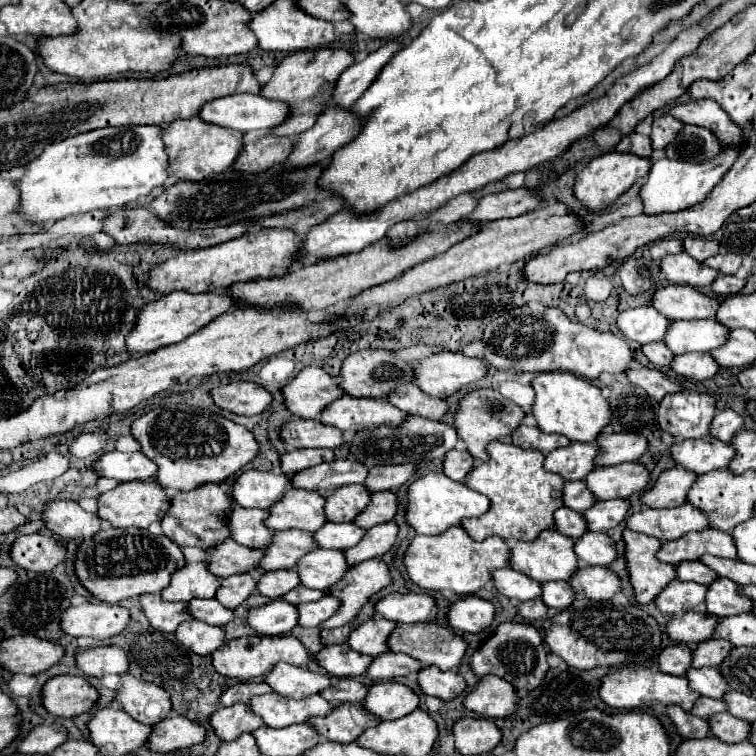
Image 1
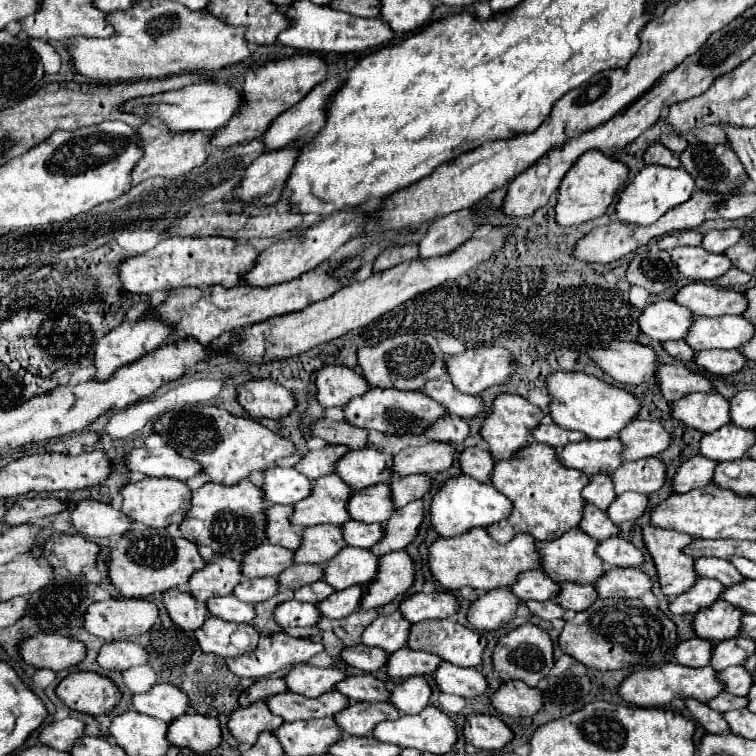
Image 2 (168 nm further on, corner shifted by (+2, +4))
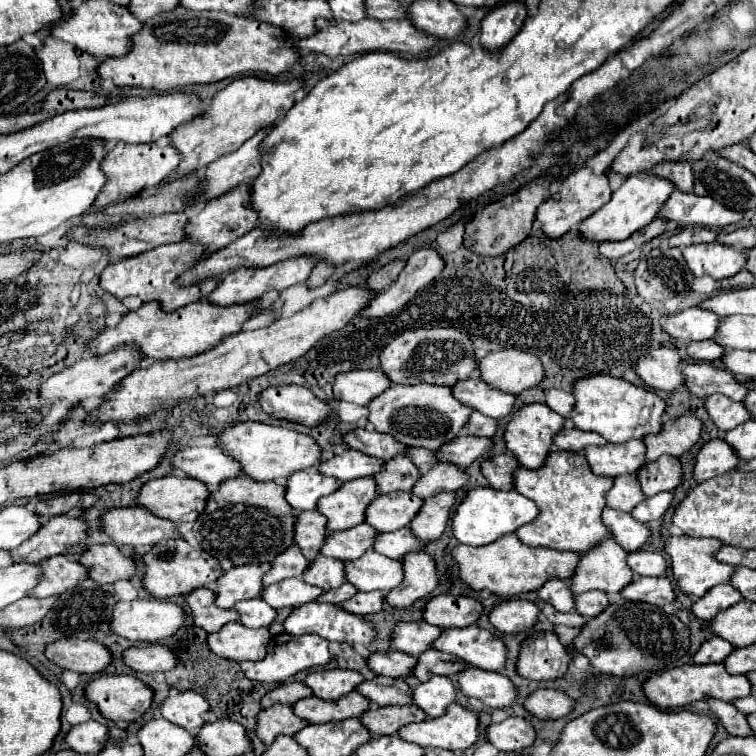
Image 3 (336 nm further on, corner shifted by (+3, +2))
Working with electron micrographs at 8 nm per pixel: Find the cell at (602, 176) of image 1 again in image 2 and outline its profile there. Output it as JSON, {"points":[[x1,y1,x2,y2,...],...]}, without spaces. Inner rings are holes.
{"points":[[597,149,583,153,577,159,577,163,567,171,559,187,559,197,555,205,557,223,567,227,567,225,581,225,589,219,601,217,607,211,607,207,613,203,613,197,617,195,617,191,625,187,627,177,629,177,629,167,617,161,615,157,609,157]]}

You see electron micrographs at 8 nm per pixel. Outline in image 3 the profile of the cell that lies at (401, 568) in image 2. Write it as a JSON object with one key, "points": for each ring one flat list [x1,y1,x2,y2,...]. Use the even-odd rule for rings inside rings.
{"points":[[410,553,402,565,406,569,406,581,386,595,386,601,392,607,410,607,414,601,428,597,440,585,436,561,428,553]]}

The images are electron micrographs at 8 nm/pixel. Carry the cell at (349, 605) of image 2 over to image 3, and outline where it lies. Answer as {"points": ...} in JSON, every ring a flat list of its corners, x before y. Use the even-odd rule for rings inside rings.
{"points":[[370,591,370,593,358,593,354,599,346,601,346,605,342,605,346,611,356,613,356,615,368,615,368,613,380,613,386,605,386,593,378,593,378,591]]}

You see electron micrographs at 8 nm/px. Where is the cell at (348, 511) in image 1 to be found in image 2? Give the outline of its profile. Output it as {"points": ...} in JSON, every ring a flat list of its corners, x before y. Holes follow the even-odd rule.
{"points":[[377,483,375,487,353,491,353,495,347,501,347,511,355,521,383,523,393,513,389,487,385,483]]}

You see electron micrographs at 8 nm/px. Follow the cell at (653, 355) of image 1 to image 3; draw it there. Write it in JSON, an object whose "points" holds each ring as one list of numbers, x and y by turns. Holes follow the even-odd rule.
{"points":[[694,341,688,345,688,355,696,361,720,361,726,353,726,349,722,345,718,345,716,341]]}

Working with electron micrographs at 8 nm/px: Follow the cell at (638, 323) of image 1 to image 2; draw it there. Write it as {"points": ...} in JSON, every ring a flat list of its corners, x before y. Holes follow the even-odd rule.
{"points":[[655,301,639,315,639,329,643,335,663,343,669,339,683,339,691,321,691,311,685,311,685,307,675,301]]}

